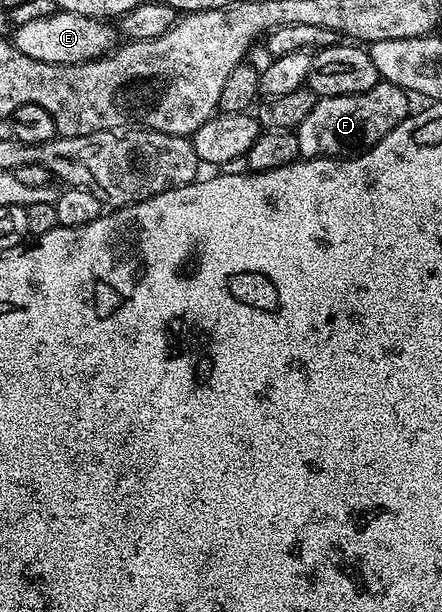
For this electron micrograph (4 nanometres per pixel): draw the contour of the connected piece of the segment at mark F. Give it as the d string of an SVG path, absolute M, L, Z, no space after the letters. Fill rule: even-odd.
M387 82L358 94L319 97L306 122L295 129L301 157L347 158L368 151L407 118L410 114L408 99L408 92Z

